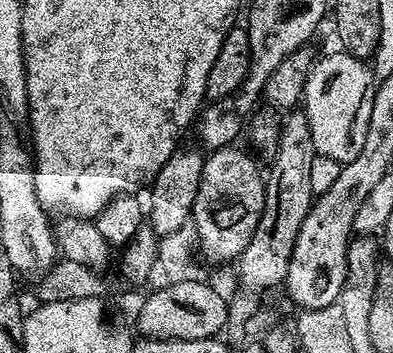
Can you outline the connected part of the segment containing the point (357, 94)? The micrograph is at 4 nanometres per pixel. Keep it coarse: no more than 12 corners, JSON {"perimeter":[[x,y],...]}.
{"perimeter":[[346,51],[303,84],[316,154],[348,165],[369,132],[377,77]]}

